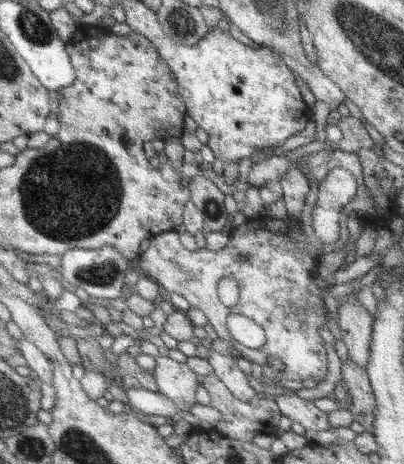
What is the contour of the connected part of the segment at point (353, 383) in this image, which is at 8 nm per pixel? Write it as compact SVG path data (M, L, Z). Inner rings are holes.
M352 359L341 364L341 374L352 402L348 411L354 415L354 421L364 426L364 431L374 434L374 411L376 400L369 382L367 372L354 363Z

